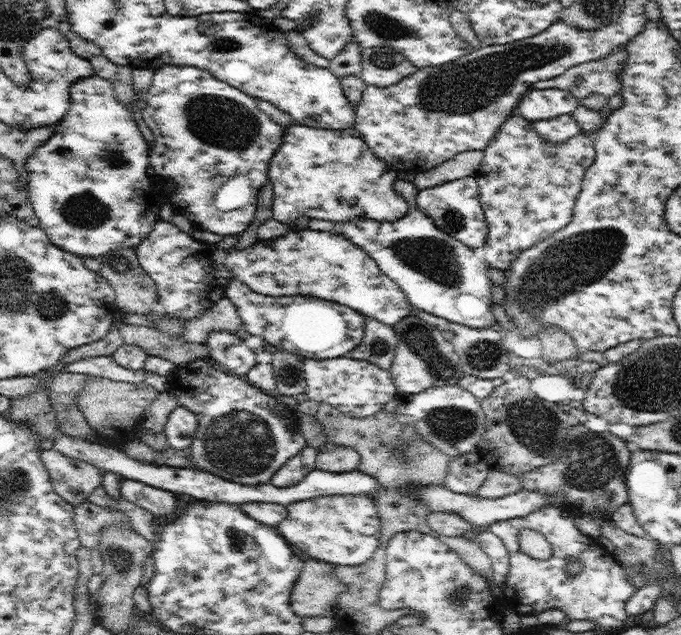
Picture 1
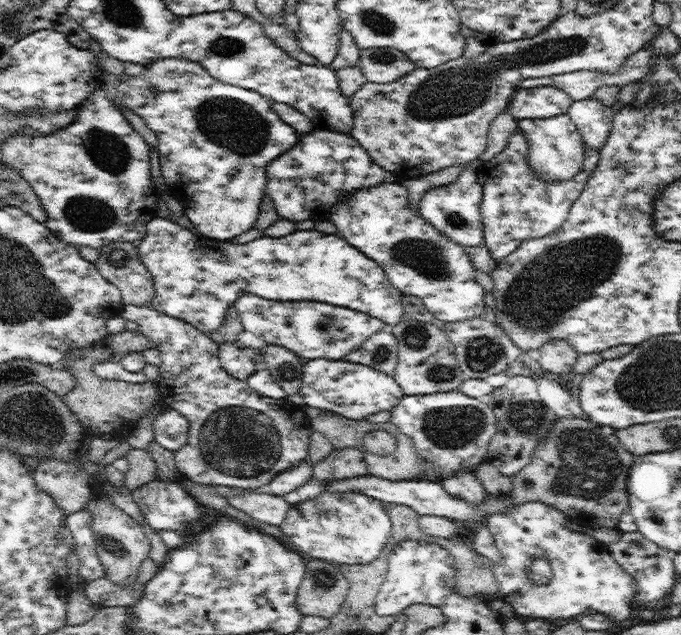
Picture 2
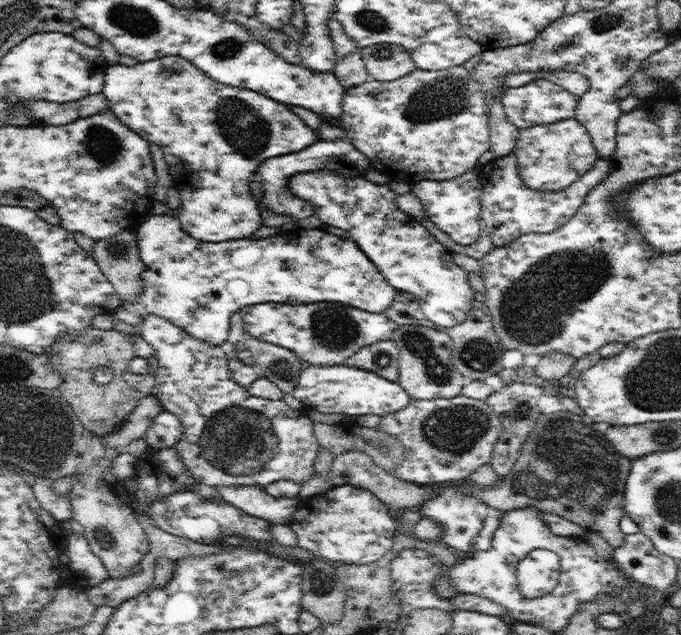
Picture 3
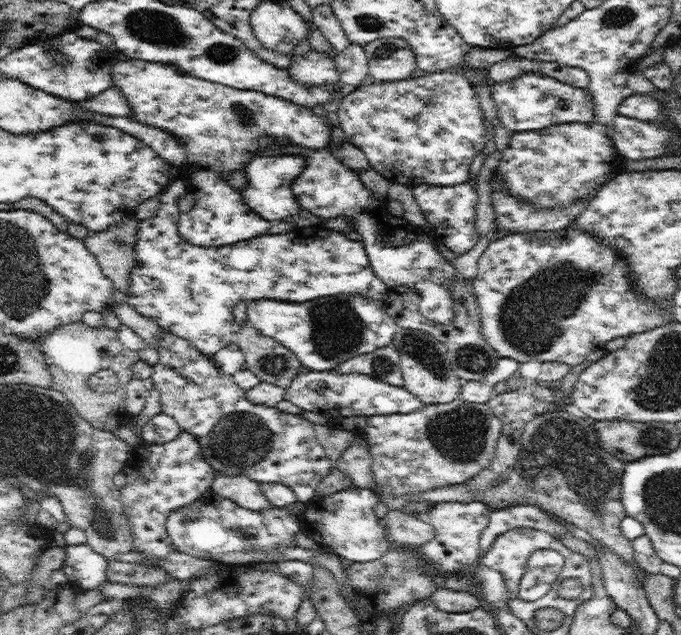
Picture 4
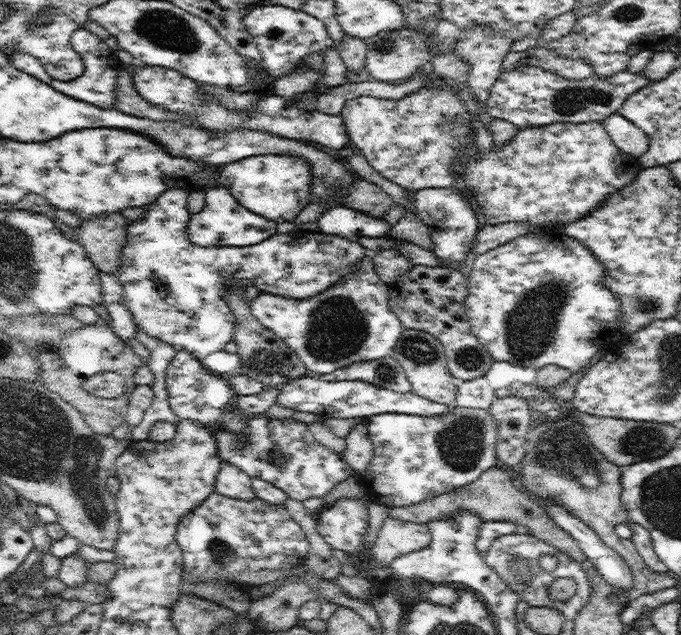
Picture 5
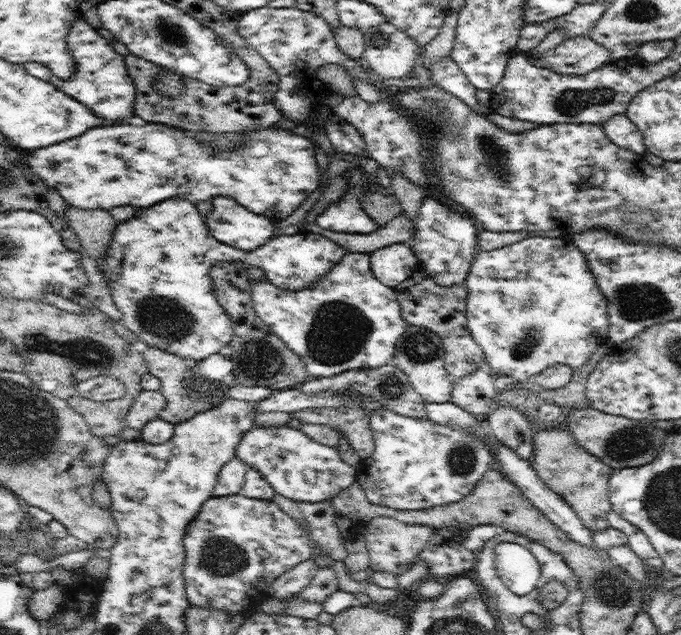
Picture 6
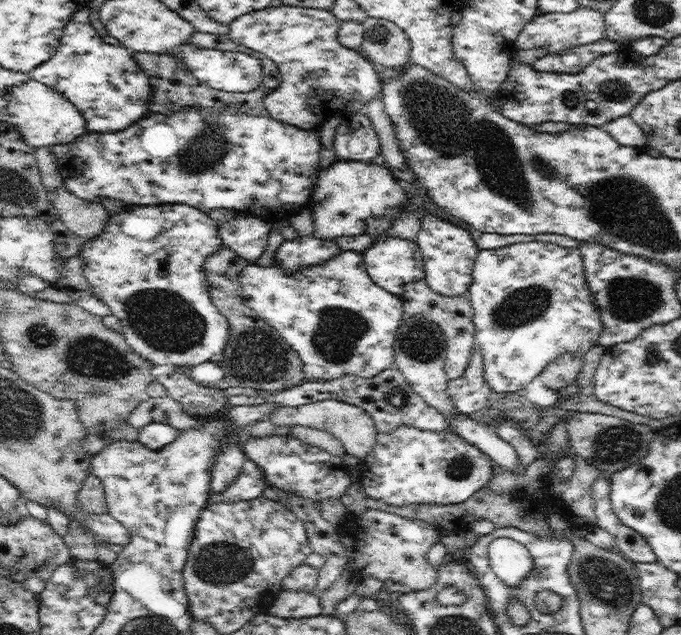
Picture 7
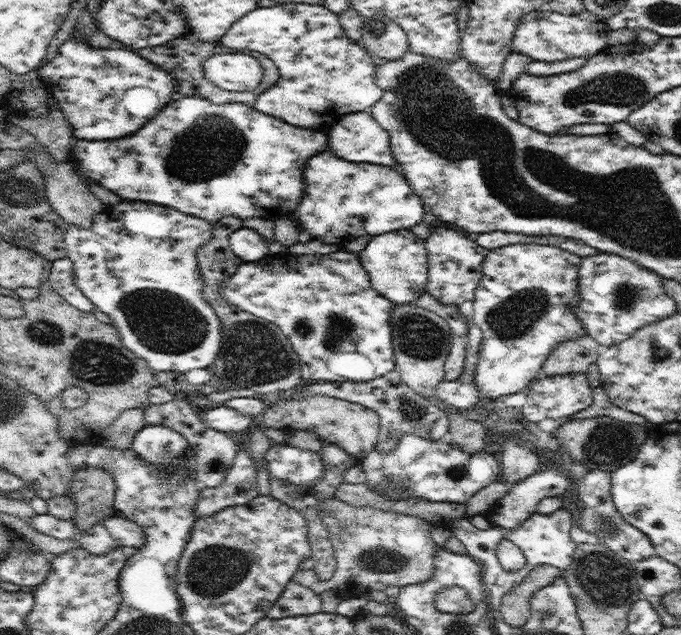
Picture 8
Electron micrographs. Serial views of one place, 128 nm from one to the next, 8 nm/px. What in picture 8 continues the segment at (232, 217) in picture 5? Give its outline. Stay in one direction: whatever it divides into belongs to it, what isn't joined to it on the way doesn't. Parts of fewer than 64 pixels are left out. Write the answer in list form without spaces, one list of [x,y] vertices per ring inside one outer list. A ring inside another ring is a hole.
[[[244,226],[235,230],[229,238],[230,249],[246,262],[264,258],[269,252],[269,243],[258,232]]]

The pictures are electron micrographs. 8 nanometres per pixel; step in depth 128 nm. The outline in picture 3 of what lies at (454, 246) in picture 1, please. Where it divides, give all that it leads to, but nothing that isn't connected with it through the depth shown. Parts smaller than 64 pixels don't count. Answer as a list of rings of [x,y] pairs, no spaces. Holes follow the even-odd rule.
[[[325,169],[295,174],[288,187],[314,207],[315,216],[324,225],[346,230],[349,239],[358,244],[395,289],[414,294],[429,321],[448,328],[465,321],[475,301],[467,272],[452,259],[454,252],[438,242],[417,217],[398,208],[398,195],[390,184],[345,177]]]

